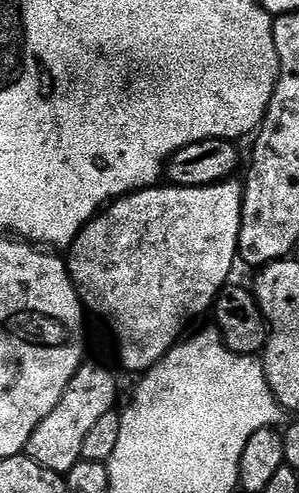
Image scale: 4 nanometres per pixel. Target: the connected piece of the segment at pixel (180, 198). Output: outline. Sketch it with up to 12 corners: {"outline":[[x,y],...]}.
{"outline":[[241,182],[114,200],[68,248],[145,373],[231,282]]}

